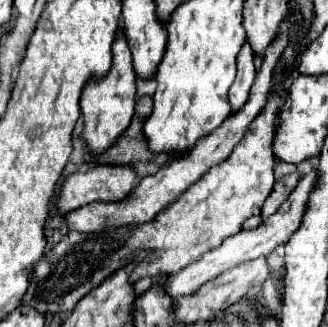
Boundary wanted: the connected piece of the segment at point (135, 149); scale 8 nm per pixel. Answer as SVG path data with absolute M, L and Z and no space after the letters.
M140 96L136 100L136 114L124 136L120 136L118 142L102 156L86 156L86 160L98 160L100 164L132 164L138 172L138 178L156 174L156 170L164 168L172 156L168 152L156 154L148 150L148 140L142 132L146 118L152 114L152 106L152 96Z

